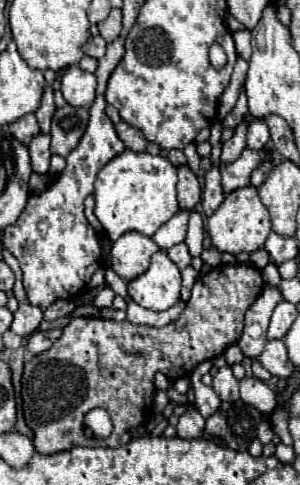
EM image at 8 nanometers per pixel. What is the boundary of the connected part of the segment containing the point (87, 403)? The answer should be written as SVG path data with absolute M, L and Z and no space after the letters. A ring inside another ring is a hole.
M224 264L212 268L210 272L202 274L194 288L192 296L180 314L180 318L164 328L152 326L138 326L128 320L104 320L104 318L72 318L64 328L62 336L52 344L50 350L34 356L30 362L24 364L22 374L22 412L26 424L34 432L34 448L38 454L56 454L70 450L74 446L110 446L120 448L132 440L130 430L146 424L152 418L152 400L154 400L154 374L162 372L170 380L188 378L194 368L204 362L220 356L230 344L240 338L244 326L244 312L256 300L262 290L260 272L248 264ZM92 408L104 408L112 414L114 432L106 440L86 438L82 424L84 414Z

